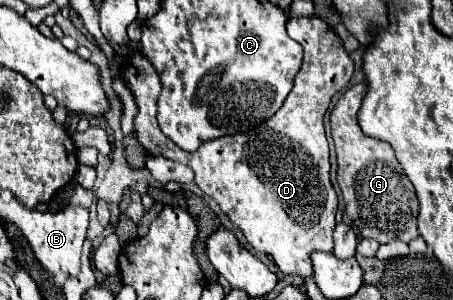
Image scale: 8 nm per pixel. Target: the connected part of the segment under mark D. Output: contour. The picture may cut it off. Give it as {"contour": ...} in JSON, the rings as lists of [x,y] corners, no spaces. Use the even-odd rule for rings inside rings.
{"contour":[[[304,16],[304,18],[290,18],[286,24],[288,36],[302,44],[304,48],[304,62],[300,72],[296,74],[294,88],[284,100],[282,108],[262,126],[244,132],[244,134],[232,134],[216,140],[208,140],[208,144],[200,146],[196,152],[184,152],[168,136],[164,136],[156,122],[156,98],[160,92],[160,78],[156,70],[152,68],[150,60],[144,58],[142,52],[136,52],[136,56],[124,56],[122,58],[122,80],[130,88],[136,104],[138,114],[134,118],[134,136],[150,156],[164,156],[174,162],[186,164],[194,172],[194,184],[208,196],[212,196],[222,212],[232,220],[236,228],[244,234],[248,244],[274,258],[276,266],[282,274],[296,274],[296,276],[312,276],[312,262],[310,252],[324,250],[332,252],[332,232],[334,232],[334,214],[338,206],[338,196],[330,184],[330,162],[328,162],[328,140],[324,134],[324,114],[328,110],[328,104],[332,96],[346,88],[350,82],[350,76],[354,72],[354,62],[344,50],[342,40],[336,36],[336,32],[322,22],[318,16]]]}

